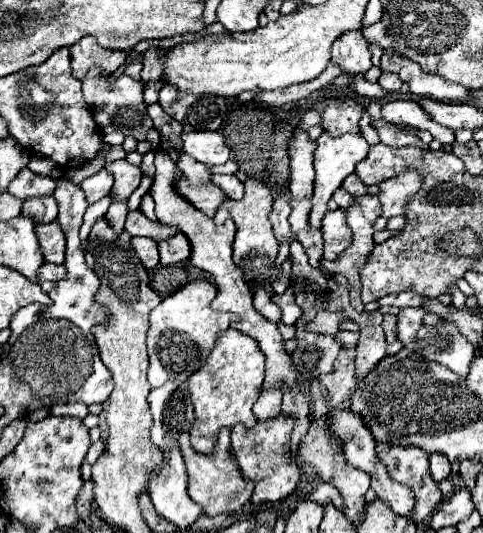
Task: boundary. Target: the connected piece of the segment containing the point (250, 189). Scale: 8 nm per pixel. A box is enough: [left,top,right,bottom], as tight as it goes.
[215,179,279,283]

